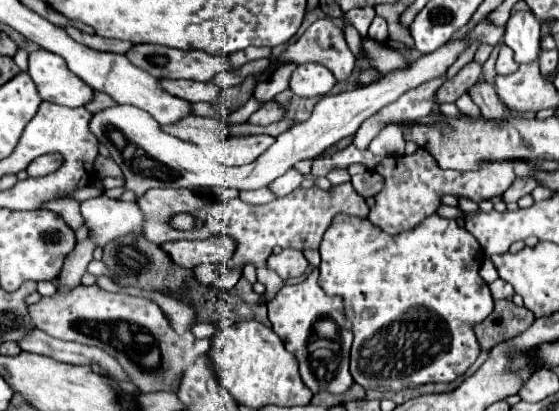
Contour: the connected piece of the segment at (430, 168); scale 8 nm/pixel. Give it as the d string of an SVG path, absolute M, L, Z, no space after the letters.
M416 151L412 155L402 155L402 157L384 157L378 167L378 173L384 175L386 185L384 189L374 197L376 205L370 209L368 219L378 225L380 229L388 231L390 235L396 235L398 231L408 231L416 227L416 223L424 221L432 213L436 213L440 205L442 195L464 195L470 197L472 201L480 199L492 199L492 197L502 197L502 193L516 181L516 173L510 163L488 163L480 167L478 171L440 171L436 163L432 163L432 155L424 151Z

